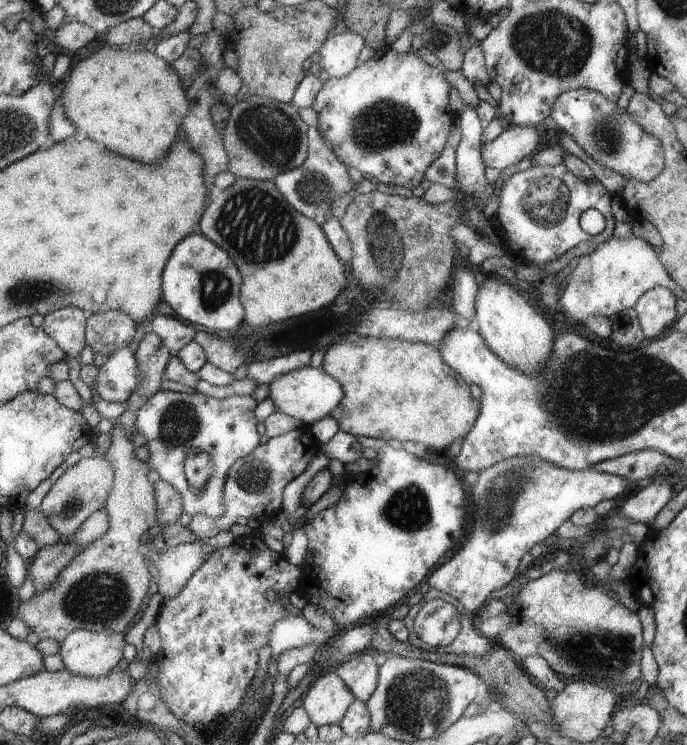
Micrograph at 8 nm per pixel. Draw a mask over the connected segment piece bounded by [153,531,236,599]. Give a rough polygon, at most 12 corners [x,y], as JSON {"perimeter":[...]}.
{"perimeter":[[226,531],[155,553],[155,590],[175,597],[216,549]]}

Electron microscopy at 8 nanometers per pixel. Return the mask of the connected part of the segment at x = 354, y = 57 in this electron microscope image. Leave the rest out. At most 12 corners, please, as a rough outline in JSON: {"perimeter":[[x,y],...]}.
{"perimeter":[[348,31],[320,47],[319,65],[329,78],[358,66],[364,37]]}

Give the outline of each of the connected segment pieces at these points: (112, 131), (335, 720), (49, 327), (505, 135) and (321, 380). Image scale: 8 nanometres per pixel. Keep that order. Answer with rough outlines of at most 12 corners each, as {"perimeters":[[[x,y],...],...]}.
{"perimeters":[[[107,44],[72,65],[80,135],[158,162],[190,109],[154,50]],[[329,667],[299,702],[319,727],[338,725],[355,700]],[[78,308],[48,313],[41,327],[66,356],[84,348],[86,316]],[[511,125],[481,146],[487,170],[504,170],[532,156],[536,127]],[[302,367],[269,384],[273,410],[308,428],[343,400],[321,367]]]}

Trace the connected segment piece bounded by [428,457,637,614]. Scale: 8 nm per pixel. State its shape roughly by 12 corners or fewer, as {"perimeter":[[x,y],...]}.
{"perimeter":[[536,457],[479,472],[472,528],[428,577],[468,614],[580,509],[636,484]]}

